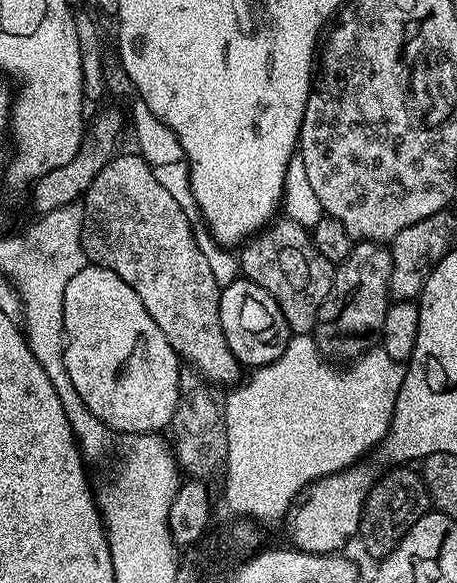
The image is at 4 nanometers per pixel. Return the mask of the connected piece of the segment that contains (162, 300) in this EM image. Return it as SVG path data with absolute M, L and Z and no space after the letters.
M116 153L110 164L101 168L101 172L97 172L97 176L91 181L91 186L81 201L83 203L83 250L87 253L88 263L109 268L113 273L119 274L121 280L125 280L131 285L133 292L137 292L137 296L141 296L141 304L145 304L149 316L153 316L153 320L157 320L157 328L161 328L161 332L165 332L165 340L169 340L169 344L179 353L180 359L186 365L188 362L199 373L196 375L202 376L207 382L214 384L238 383L241 378L239 375L241 363L233 356L233 352L225 340L225 332L221 332L221 324L219 323L219 292L221 287L213 280L213 272L209 272L209 260L205 260L205 256L197 244L192 219L185 216L181 204L177 204L177 200L173 200L173 196L169 196L169 191L158 182L152 166L138 153Z

